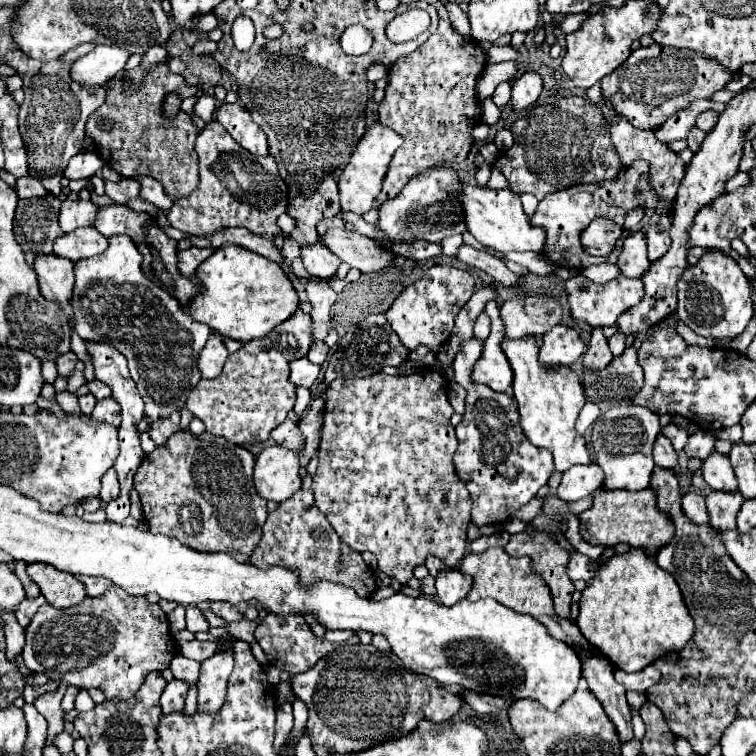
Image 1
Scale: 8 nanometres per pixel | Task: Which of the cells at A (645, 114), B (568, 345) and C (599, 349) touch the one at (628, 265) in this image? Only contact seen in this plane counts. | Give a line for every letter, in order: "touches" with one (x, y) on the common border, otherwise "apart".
A: apart
B: apart
C: apart

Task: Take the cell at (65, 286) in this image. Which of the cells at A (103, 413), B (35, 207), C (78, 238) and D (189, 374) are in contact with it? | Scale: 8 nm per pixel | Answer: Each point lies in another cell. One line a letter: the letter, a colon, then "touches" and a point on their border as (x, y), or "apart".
A: apart
B: touches (44, 253)
C: touches (63, 257)
D: touches (73, 285)

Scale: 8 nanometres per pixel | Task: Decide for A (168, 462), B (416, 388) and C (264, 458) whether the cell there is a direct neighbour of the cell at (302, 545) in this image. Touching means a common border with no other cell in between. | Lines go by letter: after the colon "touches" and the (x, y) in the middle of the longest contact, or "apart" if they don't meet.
A: touches (260, 538)
B: touches (332, 525)
C: touches (290, 496)

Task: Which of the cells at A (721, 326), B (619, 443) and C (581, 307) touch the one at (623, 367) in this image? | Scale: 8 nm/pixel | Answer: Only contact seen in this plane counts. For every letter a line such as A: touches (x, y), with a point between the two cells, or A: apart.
A: apart
B: touches (619, 404)
C: apart

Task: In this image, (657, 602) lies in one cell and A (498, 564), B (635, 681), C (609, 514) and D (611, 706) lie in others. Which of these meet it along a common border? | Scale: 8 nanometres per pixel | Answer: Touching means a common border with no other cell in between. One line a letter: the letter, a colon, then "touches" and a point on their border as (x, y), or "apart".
A: touches (582, 634)
B: touches (633, 672)
C: touches (644, 552)
D: touches (609, 661)

